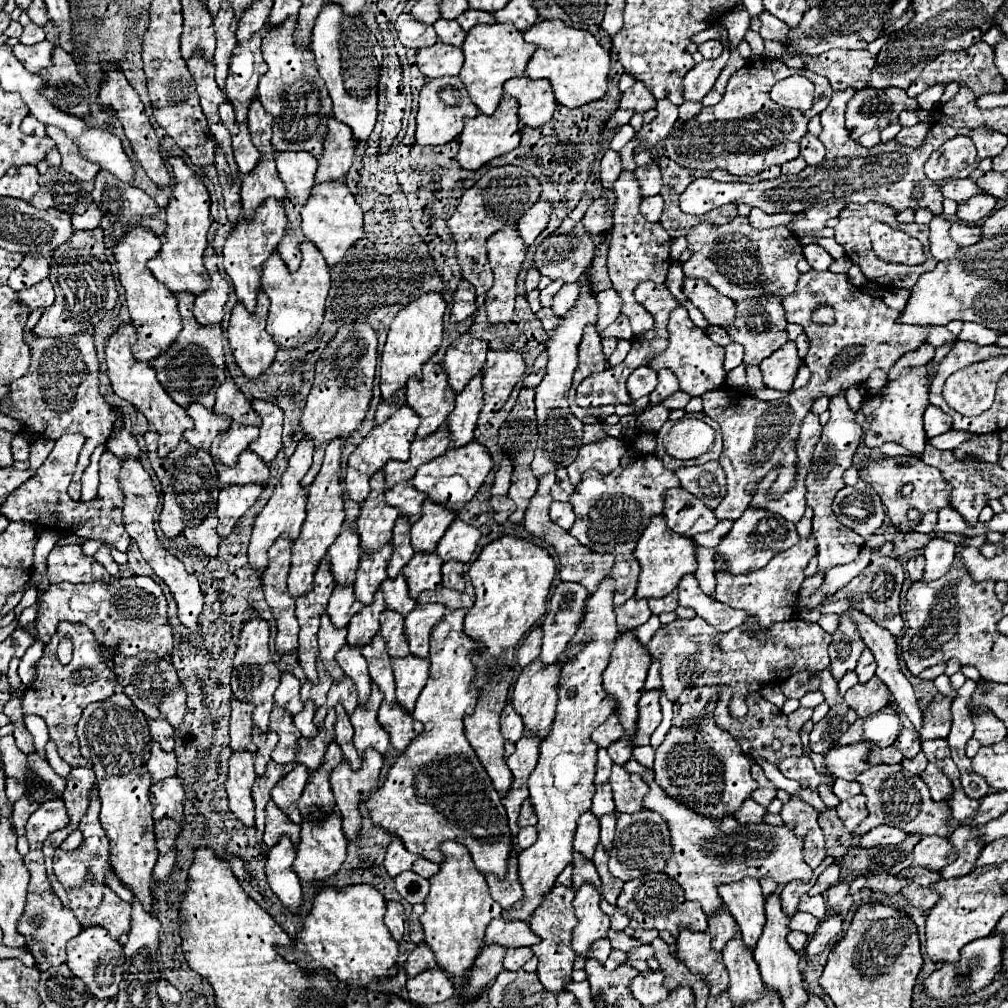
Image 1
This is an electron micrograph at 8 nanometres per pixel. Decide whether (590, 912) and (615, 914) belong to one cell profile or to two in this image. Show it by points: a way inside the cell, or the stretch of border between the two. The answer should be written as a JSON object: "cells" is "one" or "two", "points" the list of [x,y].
{"cells":"two","points":[[603,898],[600,901],[599,906],[600,909],[602,909],[602,911],[605,911],[610,916],[611,928]]}

